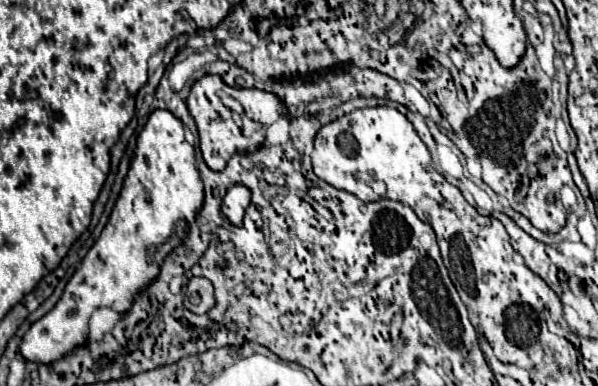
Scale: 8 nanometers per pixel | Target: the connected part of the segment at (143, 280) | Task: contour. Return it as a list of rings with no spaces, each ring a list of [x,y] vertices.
[[[158,109],[150,115],[148,123],[144,125],[142,133],[138,135],[138,145],[134,151],[134,159],[130,171],[124,179],[120,197],[112,209],[112,215],[102,229],[98,241],[92,245],[88,255],[84,257],[80,269],[68,281],[60,301],[48,311],[42,319],[32,323],[20,343],[20,353],[26,361],[50,365],[64,355],[72,353],[78,345],[88,343],[88,319],[98,307],[108,307],[116,313],[126,313],[132,307],[134,297],[140,295],[160,273],[160,263],[166,255],[170,255],[186,237],[186,229],[194,223],[196,215],[204,205],[204,185],[200,181],[196,161],[194,161],[194,147],[184,139],[184,125],[176,119],[170,111]]]

